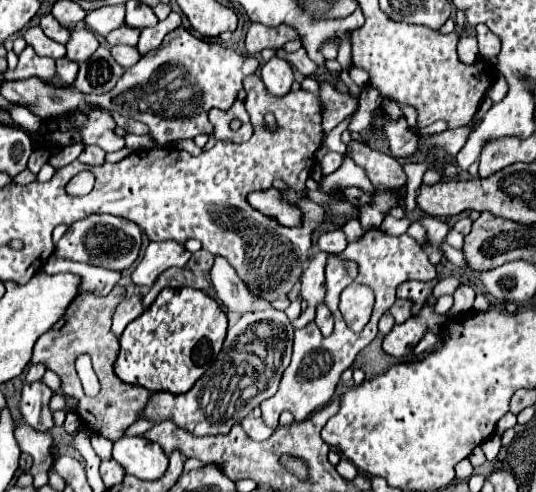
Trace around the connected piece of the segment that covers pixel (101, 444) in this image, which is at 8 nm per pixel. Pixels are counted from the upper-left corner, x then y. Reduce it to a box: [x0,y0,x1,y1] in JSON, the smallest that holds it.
[91,436,111,460]

